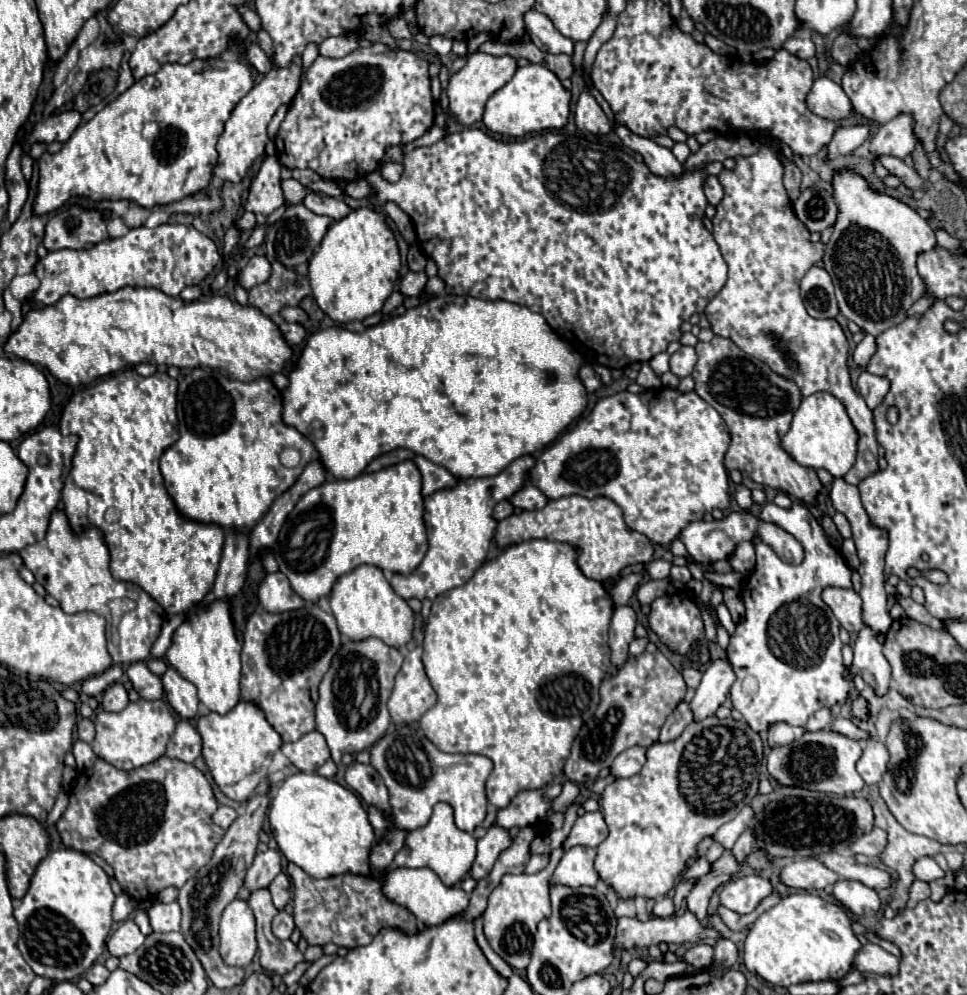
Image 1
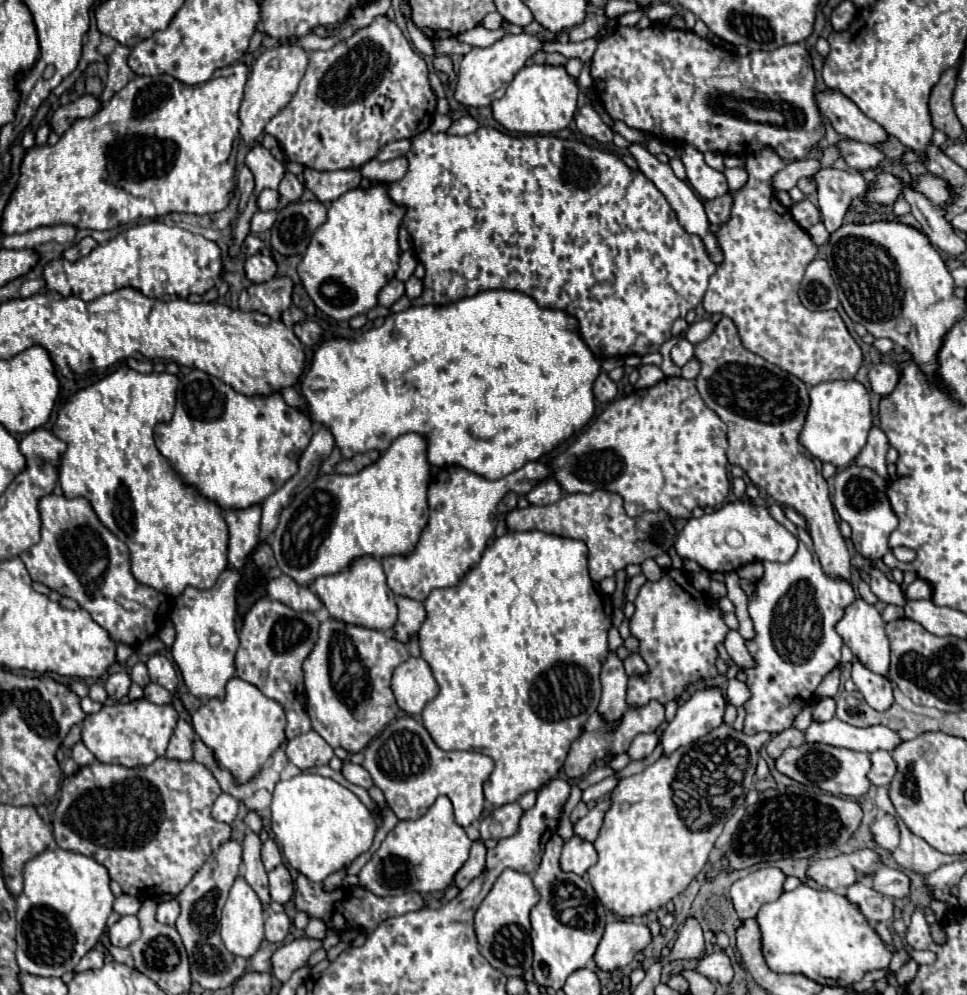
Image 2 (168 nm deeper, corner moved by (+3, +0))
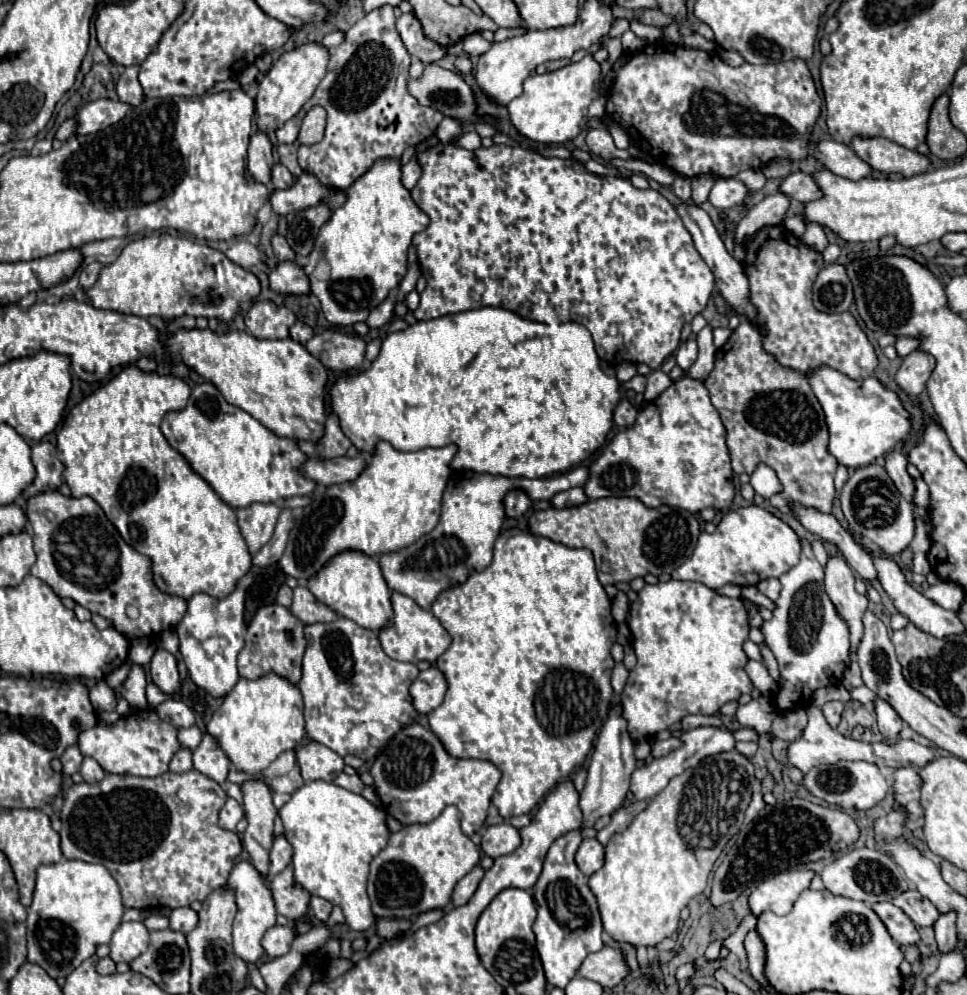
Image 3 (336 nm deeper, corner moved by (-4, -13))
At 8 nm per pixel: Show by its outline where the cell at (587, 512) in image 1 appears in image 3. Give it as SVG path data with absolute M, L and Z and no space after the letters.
M599 498L571 508L547 508L529 518L529 530L537 536L573 548L587 548L595 556L599 582L631 582L647 574L671 574L693 552L701 524L687 510L673 506L647 508L639 498Z

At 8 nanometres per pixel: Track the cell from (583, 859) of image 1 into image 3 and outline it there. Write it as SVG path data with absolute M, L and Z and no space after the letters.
M585 838L577 850L575 862L585 876L591 876L603 866L603 858L605 858L605 848L597 842L597 838Z

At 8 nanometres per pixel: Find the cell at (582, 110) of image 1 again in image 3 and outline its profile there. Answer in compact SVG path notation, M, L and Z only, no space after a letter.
M593 128L593 130L589 130L589 134L587 134L587 146L589 146L589 150L591 150L593 156L599 156L603 160L613 160L613 158L629 160L633 158L629 152L619 150L613 144L613 138L611 138L611 134L605 128Z

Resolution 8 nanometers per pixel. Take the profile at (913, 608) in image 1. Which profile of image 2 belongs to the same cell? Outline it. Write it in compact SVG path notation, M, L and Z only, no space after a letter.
M872 567L872 571L870 571L870 589L884 603L894 603L898 607L906 605L906 597L904 597L904 591L900 589L900 585L886 579L884 573L878 571L876 567Z

